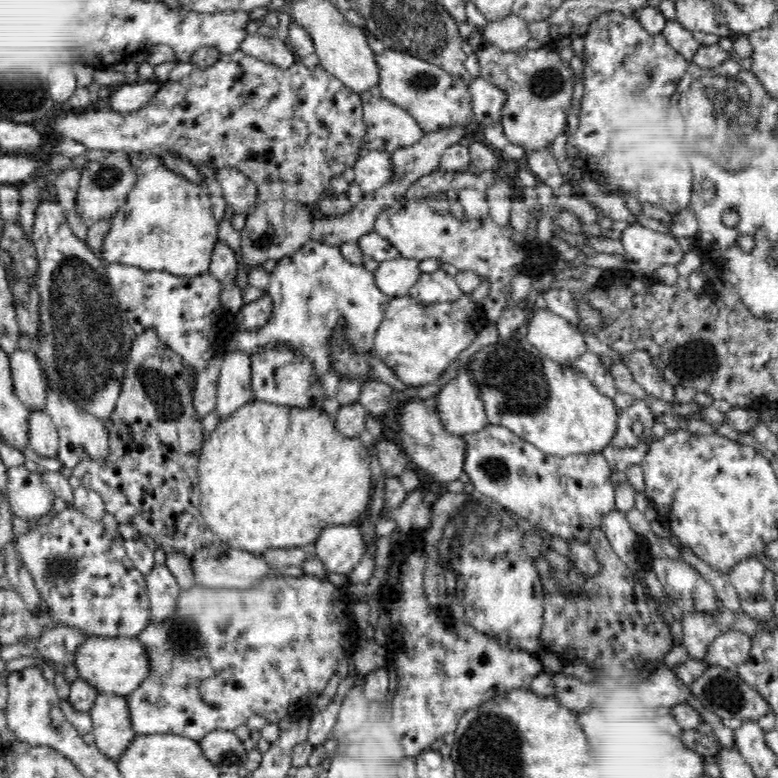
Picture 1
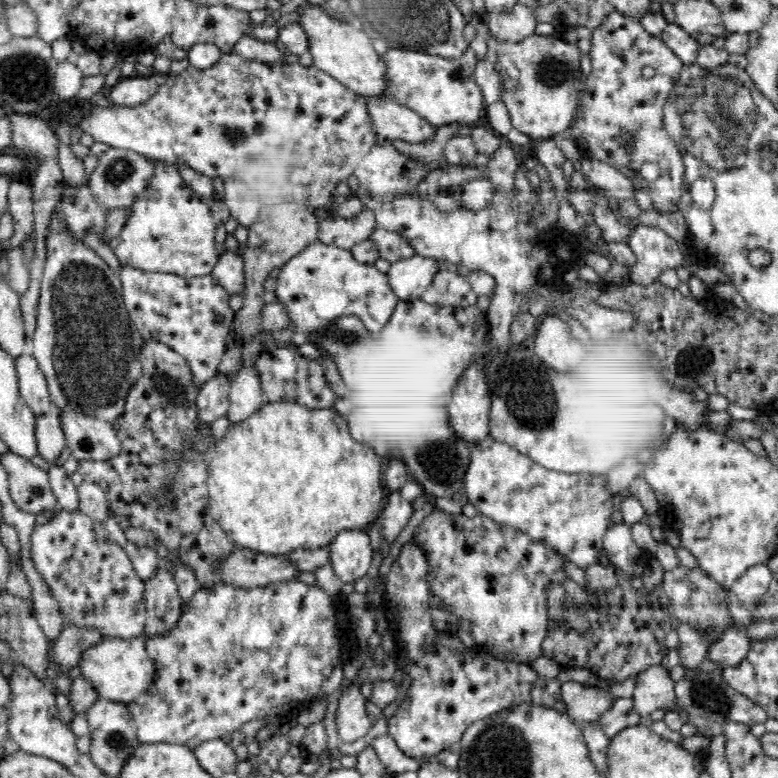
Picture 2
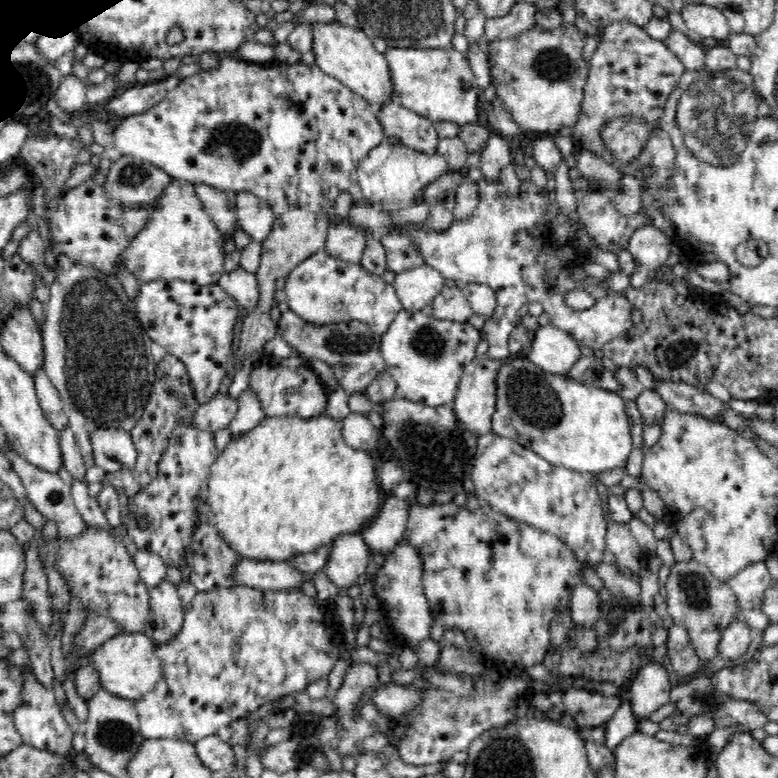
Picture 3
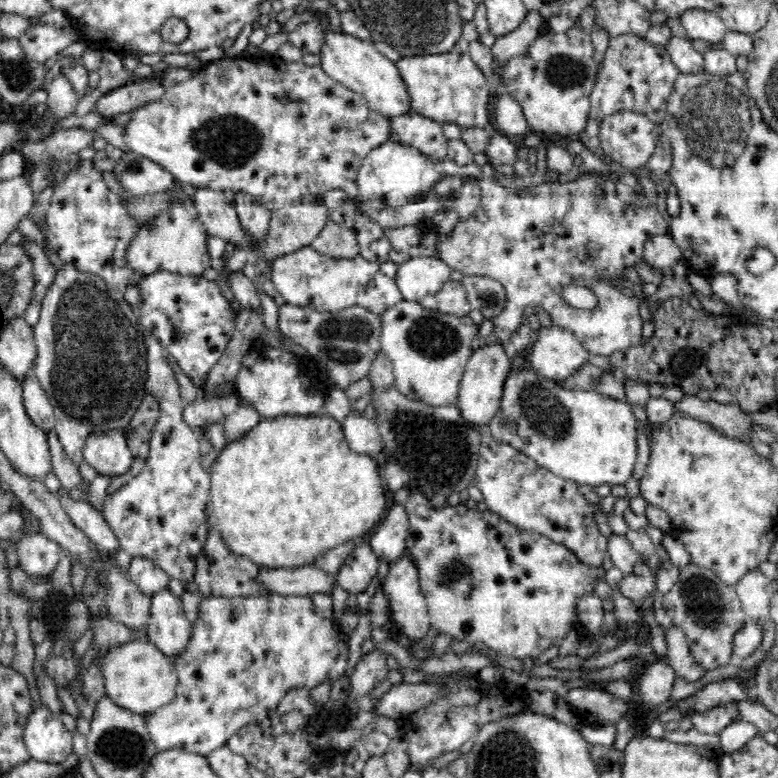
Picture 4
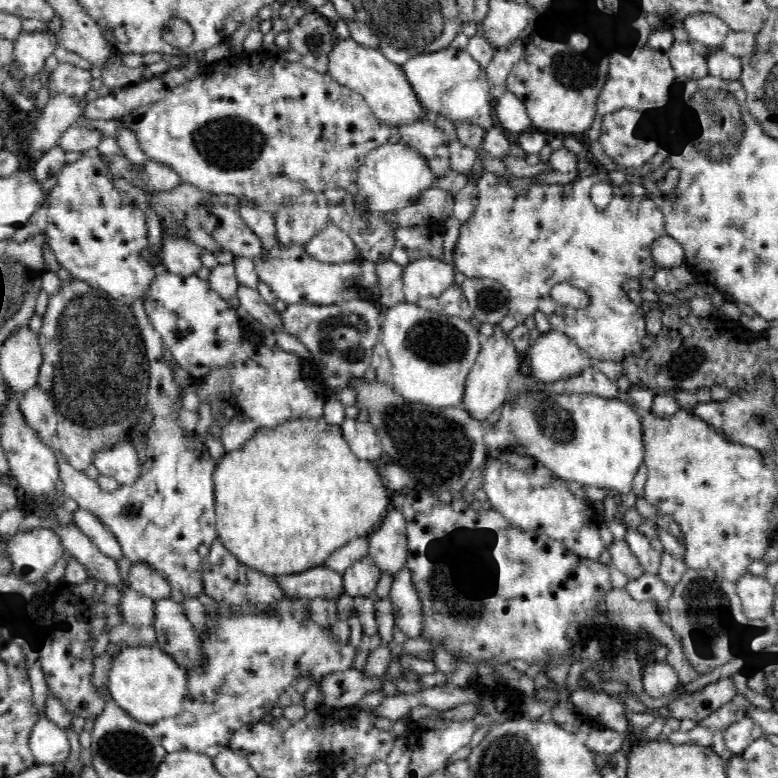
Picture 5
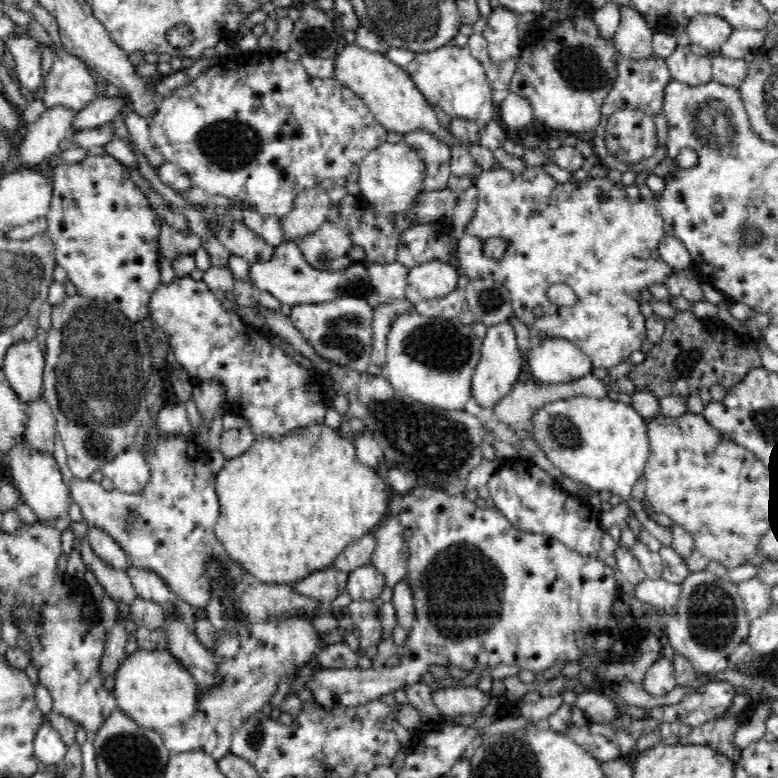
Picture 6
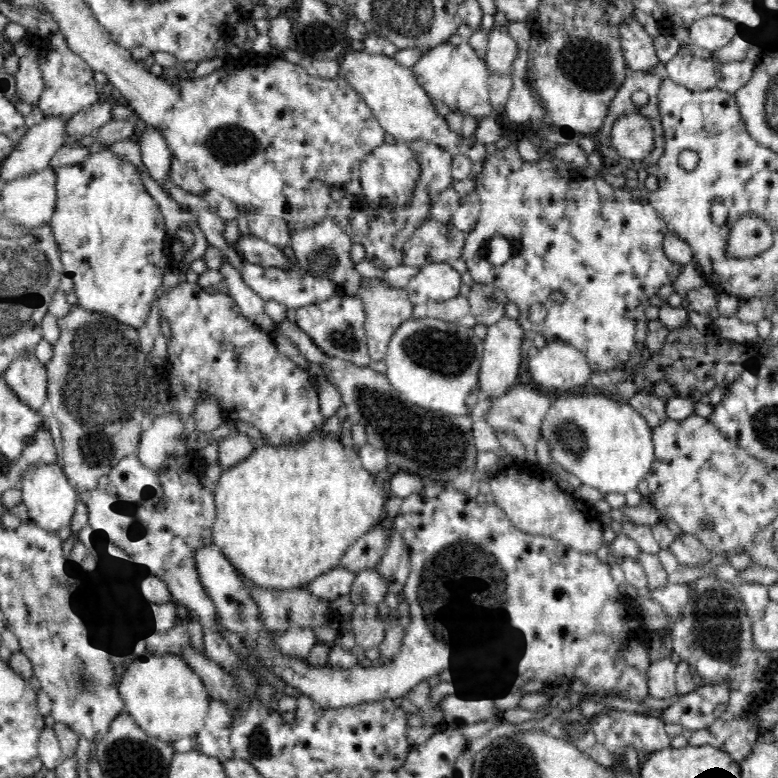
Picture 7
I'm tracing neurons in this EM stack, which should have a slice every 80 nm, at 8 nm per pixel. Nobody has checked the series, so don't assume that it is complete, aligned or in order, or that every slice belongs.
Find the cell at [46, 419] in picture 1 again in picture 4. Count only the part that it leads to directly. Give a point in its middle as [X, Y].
[68, 473]

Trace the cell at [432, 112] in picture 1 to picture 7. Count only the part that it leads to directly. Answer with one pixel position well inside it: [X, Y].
[455, 74]

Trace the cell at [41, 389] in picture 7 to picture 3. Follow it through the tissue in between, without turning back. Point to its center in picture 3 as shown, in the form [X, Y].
[21, 339]

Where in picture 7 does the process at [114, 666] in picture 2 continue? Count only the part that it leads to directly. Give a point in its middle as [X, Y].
[162, 694]

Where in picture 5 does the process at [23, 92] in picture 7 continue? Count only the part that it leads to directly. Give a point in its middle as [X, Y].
[32, 49]

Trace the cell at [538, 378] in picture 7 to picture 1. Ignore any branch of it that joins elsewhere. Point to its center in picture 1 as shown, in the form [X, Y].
[555, 338]

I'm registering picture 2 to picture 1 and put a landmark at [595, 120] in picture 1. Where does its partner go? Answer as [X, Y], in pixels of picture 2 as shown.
[596, 112]

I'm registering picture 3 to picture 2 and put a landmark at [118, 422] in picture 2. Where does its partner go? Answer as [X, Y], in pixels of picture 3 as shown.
[131, 429]

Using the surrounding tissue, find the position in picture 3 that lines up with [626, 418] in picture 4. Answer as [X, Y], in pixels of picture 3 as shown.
[623, 411]

